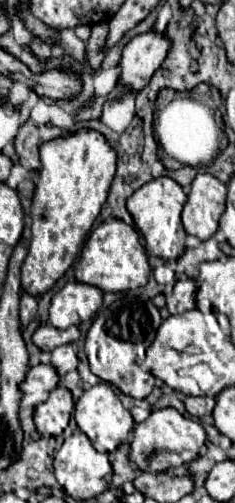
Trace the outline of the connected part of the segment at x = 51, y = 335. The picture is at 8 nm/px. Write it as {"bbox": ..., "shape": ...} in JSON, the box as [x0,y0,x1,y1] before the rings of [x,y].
{"bbox":[33,323,79,351],"shape":[[[45,323],[45,325],[37,327],[37,331],[33,333],[33,343],[41,351],[53,351],[59,345],[75,343],[77,339],[79,339],[79,329],[75,325],[71,325],[69,329],[57,329],[51,323]]]}

